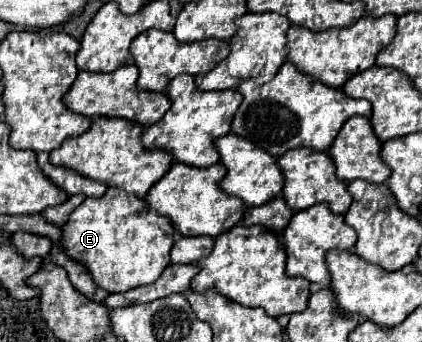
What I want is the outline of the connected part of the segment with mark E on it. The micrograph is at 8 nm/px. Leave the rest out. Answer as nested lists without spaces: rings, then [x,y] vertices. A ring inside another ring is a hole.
[[[108,188],[102,198],[86,198],[70,214],[70,220],[62,226],[60,246],[68,258],[78,262],[92,274],[98,288],[104,288],[108,292],[126,292],[130,288],[152,284],[164,272],[164,268],[170,264],[174,234],[176,232],[170,226],[170,220],[148,210],[140,198],[126,194],[122,188]]]

